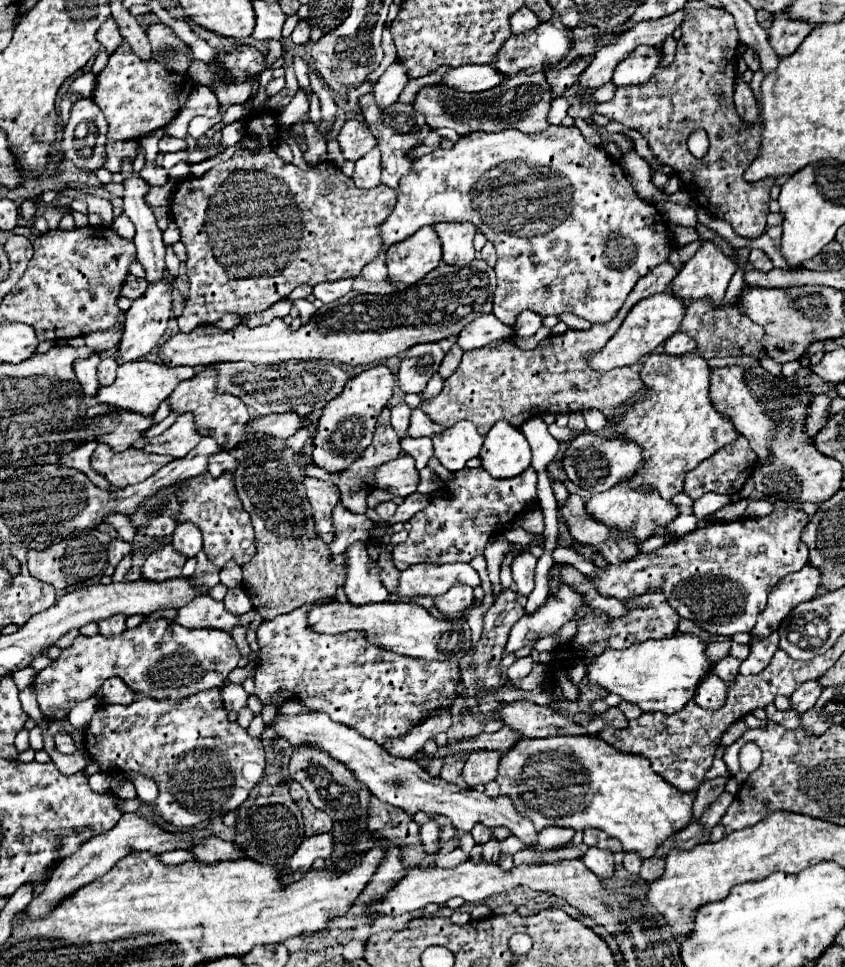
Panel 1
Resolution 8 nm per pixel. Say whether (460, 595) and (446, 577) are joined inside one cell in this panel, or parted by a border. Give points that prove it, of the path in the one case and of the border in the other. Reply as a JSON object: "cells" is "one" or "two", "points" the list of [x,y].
{"cells":"two","points":[[434,599],[436,596],[445,594],[456,584],[465,584],[474,589]]}

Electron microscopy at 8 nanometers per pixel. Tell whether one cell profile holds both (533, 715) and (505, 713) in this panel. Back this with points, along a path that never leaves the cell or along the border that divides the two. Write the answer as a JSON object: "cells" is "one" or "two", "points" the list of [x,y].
{"cells":"one","points":[[519,714]]}

